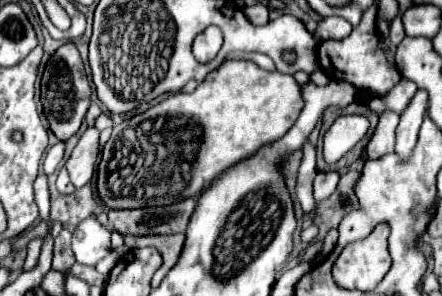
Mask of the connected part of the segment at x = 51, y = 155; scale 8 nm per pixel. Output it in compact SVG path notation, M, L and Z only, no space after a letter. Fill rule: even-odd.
M64 142L54 144L54 146L48 150L48 154L46 154L46 160L44 160L43 164L44 174L50 176L50 174L58 168L58 164L62 162L62 156L64 156Z

